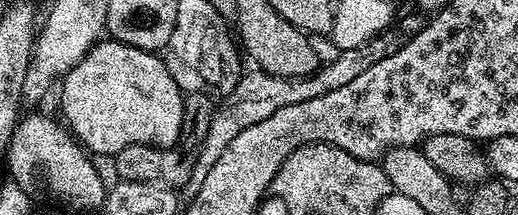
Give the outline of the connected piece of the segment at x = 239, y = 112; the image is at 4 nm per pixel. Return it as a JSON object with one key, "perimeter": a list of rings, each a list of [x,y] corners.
{"perimeter":[[[414,17],[406,18],[402,23],[402,28],[390,27],[384,32],[377,34],[366,44],[358,46],[352,50],[341,50],[336,59],[330,63],[325,62],[313,75],[305,75],[302,79],[287,79],[271,75],[259,69],[252,69],[252,72],[244,73],[233,89],[223,96],[224,100],[215,104],[212,116],[210,117],[210,129],[206,129],[206,137],[200,142],[200,153],[194,161],[194,169],[190,173],[190,181],[183,187],[185,196],[191,197],[202,189],[202,181],[206,181],[206,173],[210,173],[210,168],[226,153],[230,141],[242,133],[242,129],[250,129],[250,125],[258,125],[258,121],[266,121],[270,113],[278,113],[278,109],[286,109],[286,105],[294,105],[298,101],[310,101],[310,97],[322,97],[334,89],[340,89],[347,82],[354,81],[361,73],[371,66],[384,60],[386,56],[393,56],[394,53],[402,49],[408,43],[410,33],[419,30],[420,21]]]}

